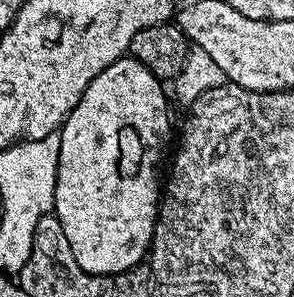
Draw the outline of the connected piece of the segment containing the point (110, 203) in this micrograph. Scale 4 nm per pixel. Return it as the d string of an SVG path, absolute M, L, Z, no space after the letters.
M130 56L119 58L110 68L98 72L94 80L82 92L82 100L68 114L64 125L60 127L60 151L58 152L58 176L56 177L56 205L54 213L56 219L62 224L62 232L66 232L66 240L70 240L70 252L74 252L74 260L82 264L82 268L91 274L106 274L115 276L131 266L145 261L152 245L152 233L156 227L156 214L160 210L160 195L162 193L162 170L160 174L160 161L164 158L164 145L168 142L168 129L172 122L168 119L168 98L164 95L161 79L156 78L138 60Z

